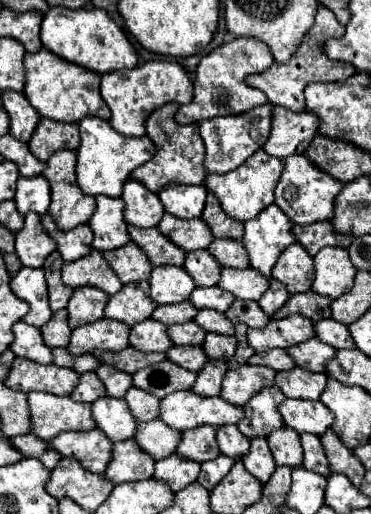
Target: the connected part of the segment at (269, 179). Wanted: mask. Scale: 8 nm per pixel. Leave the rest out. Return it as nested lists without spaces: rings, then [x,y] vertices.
[[[259,149],[241,167],[229,171],[229,173],[223,173],[223,175],[209,173],[205,179],[205,189],[211,191],[219,199],[223,211],[231,219],[249,221],[259,211],[263,211],[265,207],[269,207],[273,203],[273,189],[281,177],[281,171],[283,171],[283,163],[277,157],[271,157],[263,149]]]

